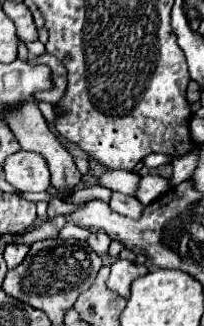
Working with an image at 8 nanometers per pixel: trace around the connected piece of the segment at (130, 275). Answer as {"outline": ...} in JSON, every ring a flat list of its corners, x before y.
{"outline":[[117,259,113,265,111,265,111,275,107,279,107,287,117,291,121,297,129,299,129,287,131,283,137,279,137,277,143,277,147,275,147,267,145,265,139,265,139,263,131,263,127,259]]}

